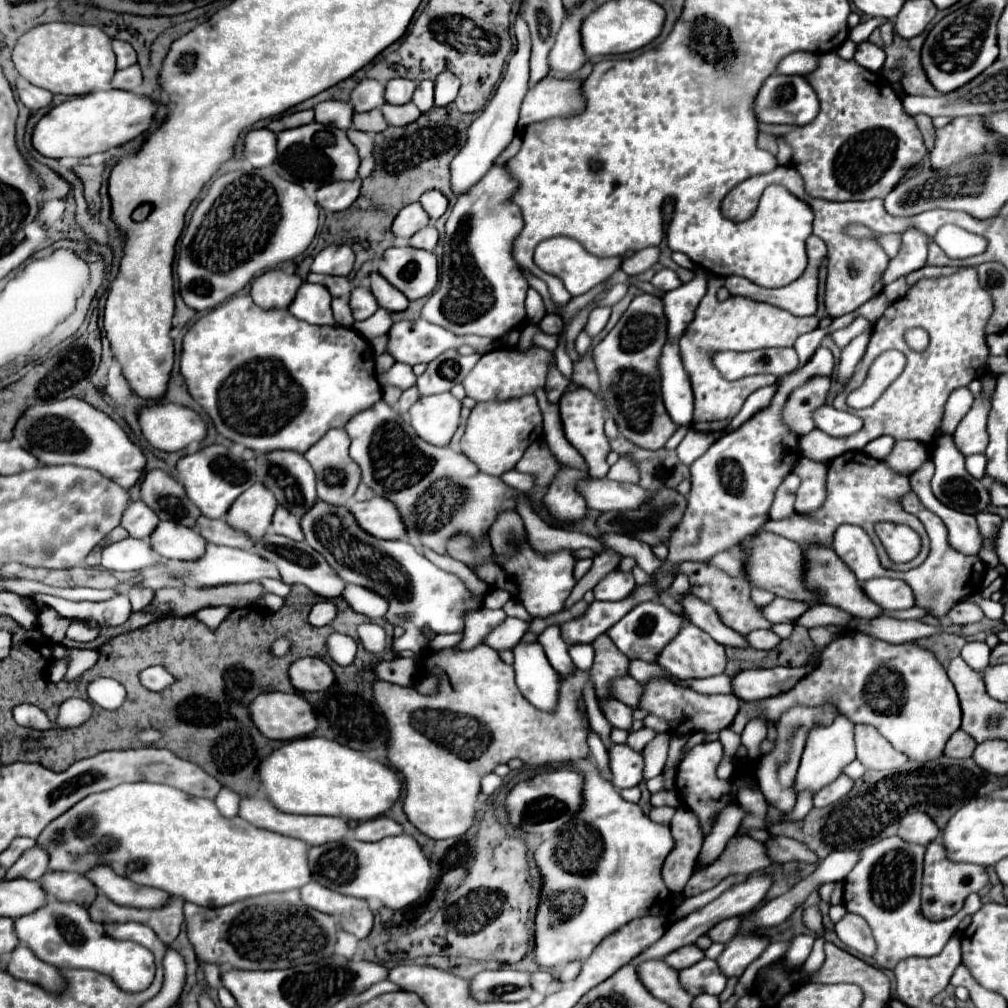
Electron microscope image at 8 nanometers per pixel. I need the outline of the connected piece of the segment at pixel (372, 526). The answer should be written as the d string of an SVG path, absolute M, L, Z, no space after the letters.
M374 496L364 502L350 502L350 512L358 518L358 524L376 538L404 538L406 526L394 502L382 496Z

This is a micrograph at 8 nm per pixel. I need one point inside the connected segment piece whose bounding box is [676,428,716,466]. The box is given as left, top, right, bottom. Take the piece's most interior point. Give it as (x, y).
(695, 443)

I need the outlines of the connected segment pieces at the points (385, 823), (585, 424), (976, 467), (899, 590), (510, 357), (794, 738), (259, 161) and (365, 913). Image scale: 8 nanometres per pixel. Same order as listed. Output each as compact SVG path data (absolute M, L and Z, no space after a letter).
M380 816L370 822L362 822L354 830L354 836L360 842L378 842L386 836L398 836L398 834L402 834L402 826L386 816Z
M580 386L572 392L562 394L558 406L560 406L560 420L562 420L562 430L564 430L566 440L584 456L584 460L588 462L588 468L590 468L588 472L594 478L606 476L606 472L610 470L610 466L606 462L606 456L610 452L610 444L604 434L604 406L598 400L598 396L594 392L590 392L588 388Z
M972 454L966 458L966 470L974 476L974 478L982 478L984 476L984 468L986 468L986 458L984 454Z
M872 578L860 582L860 588L872 602L876 602L884 610L904 610L914 606L914 594L902 580Z
M534 348L530 354L518 354L516 350L494 350L484 354L478 364L472 368L472 372L464 378L466 396L474 398L476 402L486 400L506 400L506 398L518 398L524 394L532 394L536 388L542 388L546 382L548 364L552 362L552 352Z
M826 704L822 708L796 706L796 708L790 708L786 714L782 714L782 718L776 722L776 730L778 730L776 748L770 754L764 754L760 758L756 778L758 778L758 788L762 790L766 802L770 806L778 808L784 816L790 814L794 810L794 804L796 804L796 792L792 788L794 788L796 770L798 770L798 764L800 764L800 756L802 756L802 750L804 750L808 730L818 726L818 724L830 724L834 720L836 712L838 712L838 708L834 704Z
M268 128L248 132L244 140L244 156L254 168L270 166L276 160L276 134Z
M320 882L306 884L300 890L300 894L302 894L302 902L306 902L306 906L310 906L318 912L340 916L342 928L346 932L356 934L356 938L366 938L370 934L374 916L368 908L366 900L342 896L342 894L322 886Z

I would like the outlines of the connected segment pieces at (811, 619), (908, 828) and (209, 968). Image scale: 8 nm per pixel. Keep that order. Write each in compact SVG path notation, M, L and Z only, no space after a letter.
M814 604L797 621L796 625L804 626L807 629L818 626L846 626L851 616L845 611L828 604Z
M914 812L914 814L908 814L906 818L902 818L898 836L904 838L906 842L928 846L938 836L938 826L928 818L928 814Z
M204 964L202 966L204 970L204 976L206 976L206 982L210 988L216 988L220 986L220 968L216 964Z

